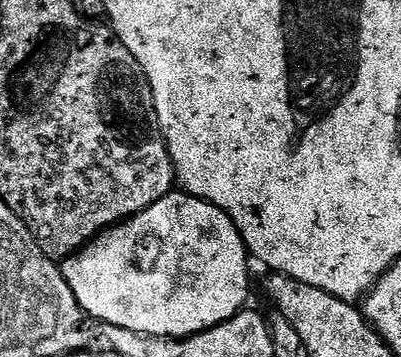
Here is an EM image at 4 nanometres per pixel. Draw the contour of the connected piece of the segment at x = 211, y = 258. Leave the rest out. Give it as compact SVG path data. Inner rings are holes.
M171 191L143 213L102 230L93 241L61 262L60 268L87 317L136 331L142 337L181 339L208 331L247 308L249 264L240 231L220 207L190 193Z

